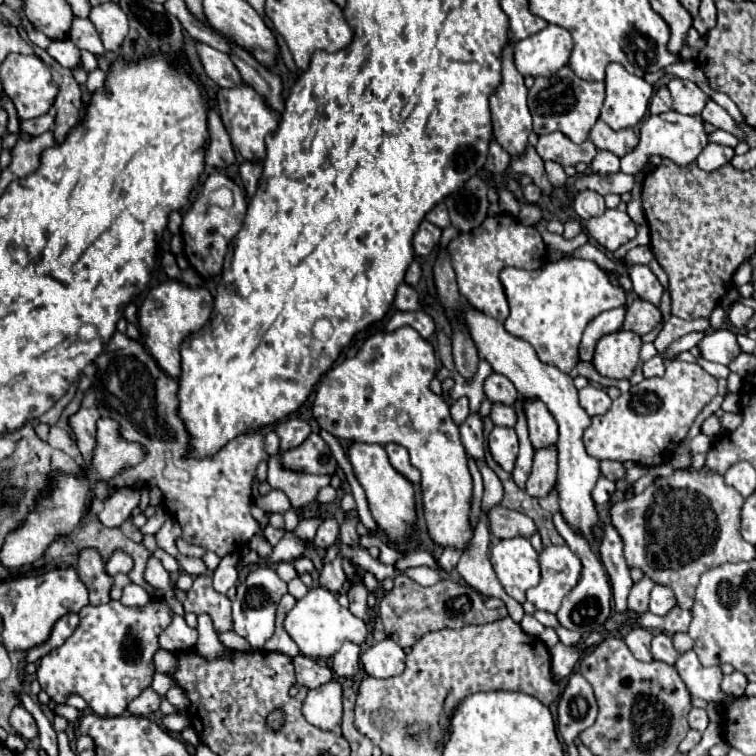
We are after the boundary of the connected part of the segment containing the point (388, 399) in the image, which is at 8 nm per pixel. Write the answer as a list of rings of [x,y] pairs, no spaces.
[[[401,327],[395,333],[375,333],[361,345],[359,353],[353,359],[345,359],[343,363],[335,365],[325,373],[313,401],[313,419],[321,429],[333,433],[337,439],[379,445],[399,443],[409,449],[411,463],[421,471],[425,521],[431,539],[441,547],[453,545],[465,549],[473,535],[469,527],[473,481],[467,469],[465,449],[459,439],[459,427],[449,415],[449,405],[443,401],[441,395],[435,395],[429,387],[431,379],[435,377],[435,369],[435,351],[431,343],[421,339],[415,329]]]

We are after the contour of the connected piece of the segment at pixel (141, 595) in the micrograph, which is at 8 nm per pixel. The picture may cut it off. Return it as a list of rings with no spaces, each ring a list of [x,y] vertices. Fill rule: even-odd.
[[[127,585],[123,589],[121,597],[123,605],[127,605],[127,607],[143,607],[143,605],[147,605],[147,601],[151,601],[151,597],[149,597],[149,593],[143,587]]]

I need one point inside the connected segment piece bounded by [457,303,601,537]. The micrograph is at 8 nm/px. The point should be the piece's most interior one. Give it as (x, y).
(578, 472)

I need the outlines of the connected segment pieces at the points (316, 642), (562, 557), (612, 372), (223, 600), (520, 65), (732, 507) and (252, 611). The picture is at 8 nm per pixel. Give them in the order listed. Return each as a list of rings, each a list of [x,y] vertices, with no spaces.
[[[325,587],[309,589],[309,593],[303,599],[299,599],[295,607],[285,615],[283,627],[289,633],[289,637],[297,643],[299,651],[311,659],[327,659],[335,655],[345,641],[363,643],[367,637],[367,625],[361,619],[357,619],[349,609],[341,607],[337,597]]]
[[[549,545],[539,553],[541,583],[527,591],[527,601],[547,613],[557,613],[561,599],[577,585],[583,565],[567,545]]]
[[[615,331],[599,339],[593,365],[611,379],[629,379],[637,367],[641,337],[629,331]]]
[[[199,575],[193,579],[183,607],[185,611],[191,611],[195,615],[209,613],[217,633],[231,629],[231,601],[227,599],[227,595],[221,595],[213,589],[209,575]]]
[[[547,25],[543,31],[517,41],[515,65],[523,77],[549,77],[567,65],[573,49],[573,39],[567,29],[559,25]]]
[[[705,469],[675,471],[669,477],[657,477],[643,493],[635,495],[633,499],[615,503],[611,507],[611,525],[617,529],[625,543],[627,567],[637,567],[655,583],[667,585],[669,589],[673,589],[677,605],[681,609],[691,609],[695,599],[695,587],[703,571],[727,561],[735,563],[755,559],[755,547],[747,543],[739,533],[741,505],[743,497],[737,489],[731,489],[723,481],[723,475],[709,473]]]
[[[271,567],[253,569],[247,579],[237,585],[237,595],[233,601],[233,631],[241,635],[253,649],[263,649],[267,639],[273,635],[275,609],[283,593],[287,593],[287,583],[281,581]]]

